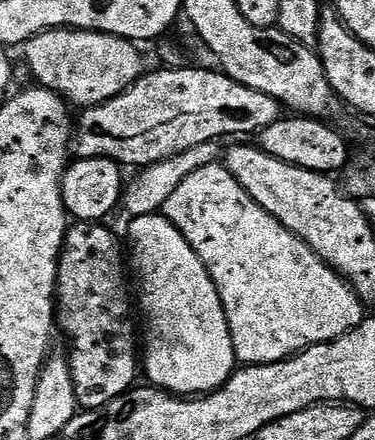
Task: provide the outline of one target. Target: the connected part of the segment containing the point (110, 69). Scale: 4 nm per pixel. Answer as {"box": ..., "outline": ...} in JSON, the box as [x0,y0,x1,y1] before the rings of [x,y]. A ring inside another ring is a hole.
{"box":[24,28,143,109],"outline":[[[52,28],[26,41],[24,62],[30,67],[31,77],[41,87],[84,109],[116,98],[143,75],[138,48],[135,41],[112,34],[89,32],[83,28]]]}

